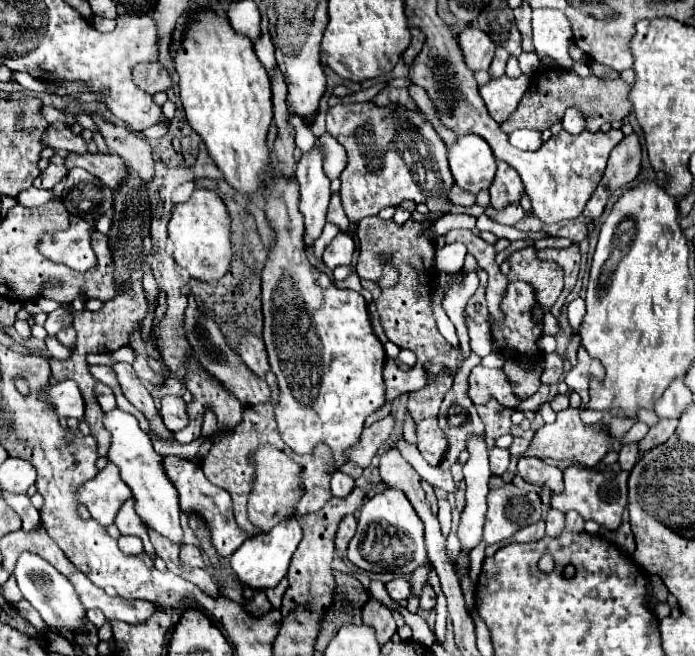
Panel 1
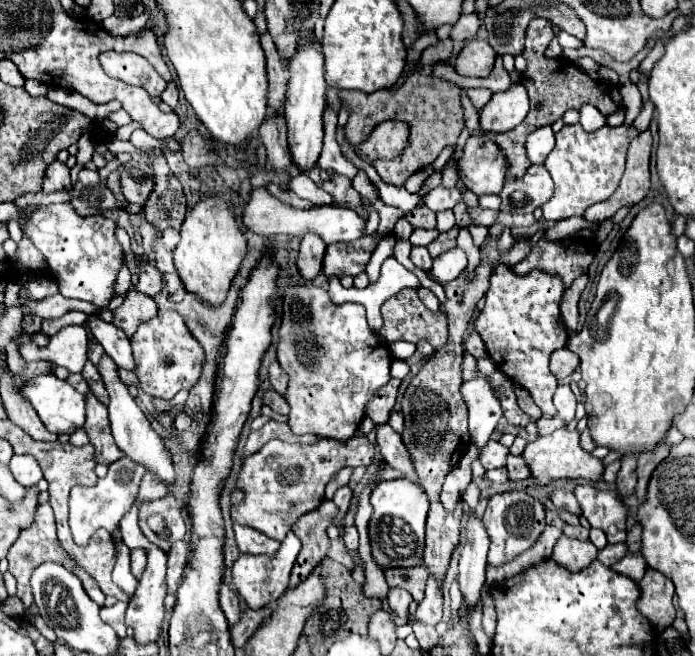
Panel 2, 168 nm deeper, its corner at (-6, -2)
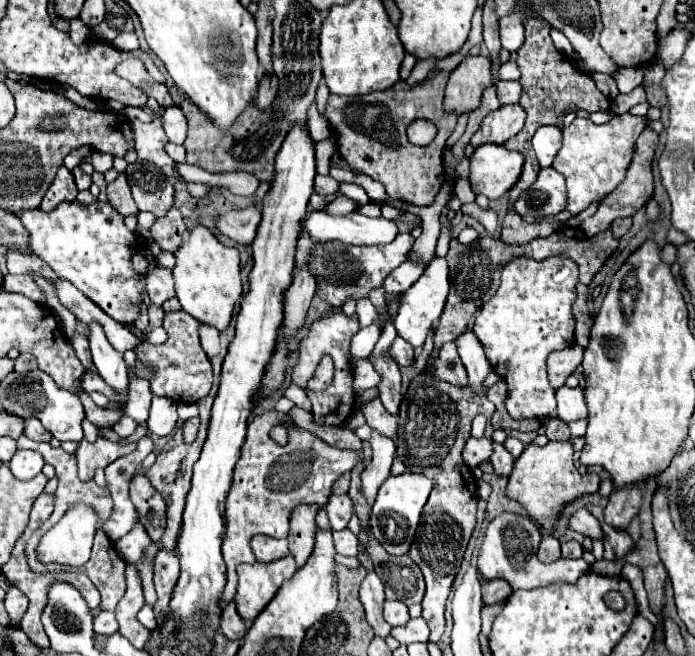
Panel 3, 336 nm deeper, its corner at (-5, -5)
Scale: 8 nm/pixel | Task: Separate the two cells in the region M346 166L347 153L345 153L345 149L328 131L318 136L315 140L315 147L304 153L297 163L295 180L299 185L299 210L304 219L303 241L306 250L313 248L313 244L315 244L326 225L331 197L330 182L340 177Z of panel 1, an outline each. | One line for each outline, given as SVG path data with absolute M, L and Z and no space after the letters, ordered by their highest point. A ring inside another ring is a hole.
M327 131L318 136L315 147L319 147L322 152L323 169L330 181L340 177L347 166L347 153L342 145Z
M319 147L304 153L297 163L295 180L299 185L299 210L304 219L305 249L313 248L327 222L330 203L330 179L323 169L324 157Z

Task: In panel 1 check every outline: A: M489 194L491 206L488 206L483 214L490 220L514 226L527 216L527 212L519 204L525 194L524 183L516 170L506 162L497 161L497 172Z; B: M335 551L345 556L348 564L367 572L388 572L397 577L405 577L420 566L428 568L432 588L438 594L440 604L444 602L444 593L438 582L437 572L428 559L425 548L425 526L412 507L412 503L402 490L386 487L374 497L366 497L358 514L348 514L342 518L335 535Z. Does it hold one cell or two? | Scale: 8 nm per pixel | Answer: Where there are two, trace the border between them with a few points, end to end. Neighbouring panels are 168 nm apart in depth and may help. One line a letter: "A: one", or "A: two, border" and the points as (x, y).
A: two, border (518, 203), (509, 203), (498, 210), (491, 206)
B: two, border (356, 515), (355, 533), (347, 545), (345, 556)

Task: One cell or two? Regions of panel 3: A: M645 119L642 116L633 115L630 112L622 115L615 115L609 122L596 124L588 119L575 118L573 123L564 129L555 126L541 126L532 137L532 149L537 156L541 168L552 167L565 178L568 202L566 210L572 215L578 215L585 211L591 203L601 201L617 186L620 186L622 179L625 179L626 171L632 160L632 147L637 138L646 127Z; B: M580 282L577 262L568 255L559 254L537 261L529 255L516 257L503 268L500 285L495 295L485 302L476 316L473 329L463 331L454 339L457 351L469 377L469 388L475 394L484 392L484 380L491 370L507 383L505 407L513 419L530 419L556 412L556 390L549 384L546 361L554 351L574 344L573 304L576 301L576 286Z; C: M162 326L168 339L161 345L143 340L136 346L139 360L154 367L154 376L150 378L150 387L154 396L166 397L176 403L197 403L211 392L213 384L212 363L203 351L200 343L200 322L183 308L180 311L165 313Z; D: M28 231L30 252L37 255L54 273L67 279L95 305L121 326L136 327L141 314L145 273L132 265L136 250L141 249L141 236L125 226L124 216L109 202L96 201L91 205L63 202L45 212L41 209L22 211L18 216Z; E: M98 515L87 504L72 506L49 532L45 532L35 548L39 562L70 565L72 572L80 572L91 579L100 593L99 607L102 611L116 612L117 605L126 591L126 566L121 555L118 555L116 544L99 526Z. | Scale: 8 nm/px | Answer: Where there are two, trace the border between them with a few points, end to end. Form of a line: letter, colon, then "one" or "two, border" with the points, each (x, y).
A: two, border (562, 129), (561, 146), (552, 160), (552, 165)
B: two, border (472, 329), (480, 340), (486, 359), (492, 369)
C: one
D: one
E: two, border (99, 526), (95, 529), (88, 559), (80, 566), (70, 567)

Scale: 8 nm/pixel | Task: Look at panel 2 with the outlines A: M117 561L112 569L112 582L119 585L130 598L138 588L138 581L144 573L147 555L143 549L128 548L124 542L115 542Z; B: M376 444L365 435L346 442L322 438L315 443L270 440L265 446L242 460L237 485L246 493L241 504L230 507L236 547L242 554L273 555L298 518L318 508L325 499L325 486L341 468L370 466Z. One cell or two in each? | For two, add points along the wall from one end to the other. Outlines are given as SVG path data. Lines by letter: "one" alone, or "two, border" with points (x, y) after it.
A: two, border (131, 549), (129, 552), (130, 569), (138, 579)
B: two, border (233, 521), (253, 527), (280, 543)

